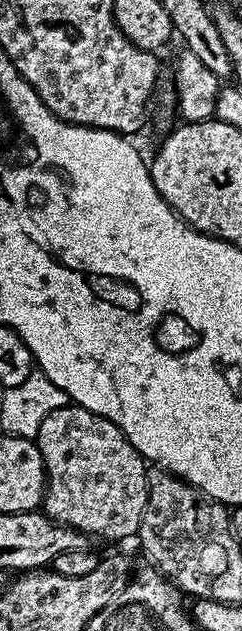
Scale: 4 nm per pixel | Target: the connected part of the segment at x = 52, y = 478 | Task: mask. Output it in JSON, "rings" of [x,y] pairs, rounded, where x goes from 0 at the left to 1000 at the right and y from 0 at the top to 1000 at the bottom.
{"rings":[[[289,639],[178,664],[145,697],[186,735],[186,818],[372,853],[500,857],[570,843],[612,794],[607,732],[488,674]]]}

